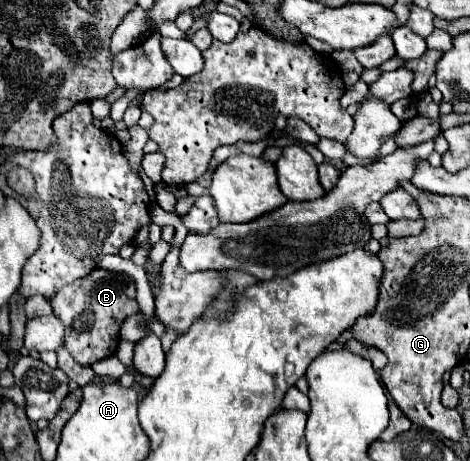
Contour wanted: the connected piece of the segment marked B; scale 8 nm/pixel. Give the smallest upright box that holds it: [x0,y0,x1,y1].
[51,268,137,366]

